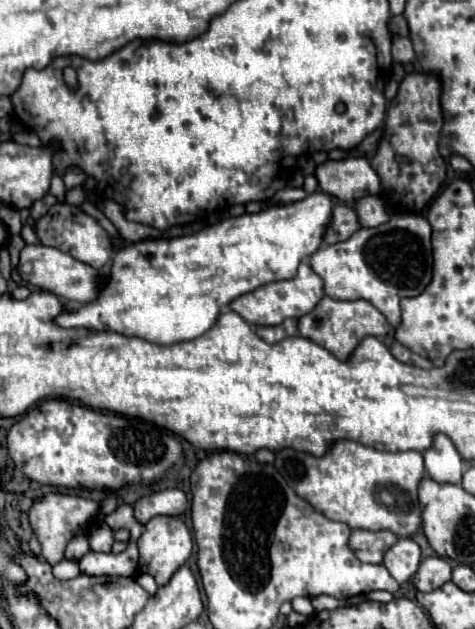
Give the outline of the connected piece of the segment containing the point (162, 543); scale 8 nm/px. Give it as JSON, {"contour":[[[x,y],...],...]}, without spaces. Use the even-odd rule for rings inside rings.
{"contour":[[[152,517],[146,523],[144,533],[138,539],[138,551],[140,551],[140,561],[138,561],[138,573],[148,573],[156,579],[158,587],[166,585],[172,577],[172,573],[188,561],[192,553],[192,535],[188,527],[178,519],[178,517]]]}

